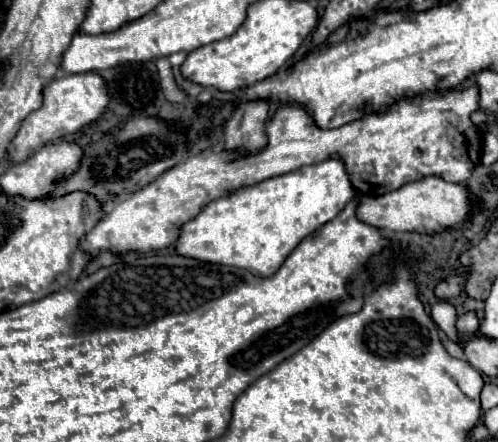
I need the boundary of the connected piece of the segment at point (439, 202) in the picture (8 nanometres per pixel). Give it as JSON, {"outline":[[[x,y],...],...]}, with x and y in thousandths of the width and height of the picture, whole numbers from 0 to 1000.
{"outline":[[[853,400],[833,414],[817,414],[797,432],[737,446],[717,441],[717,491],[721,500],[757,518],[785,523],[841,523],[841,527],[886,527],[898,514],[934,514],[942,495],[946,455],[938,428],[918,414],[898,414],[882,400]]]}

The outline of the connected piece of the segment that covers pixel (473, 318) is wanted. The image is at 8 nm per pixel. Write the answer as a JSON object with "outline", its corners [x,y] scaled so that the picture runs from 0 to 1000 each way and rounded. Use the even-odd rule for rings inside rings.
{"outline":[[[938,704],[938,708],[930,708],[922,722],[918,722],[918,753],[922,758],[938,758],[938,762],[946,762],[946,758],[954,758],[958,753],[958,744],[962,744],[962,722],[958,722],[958,713],[950,708],[950,704]]]}

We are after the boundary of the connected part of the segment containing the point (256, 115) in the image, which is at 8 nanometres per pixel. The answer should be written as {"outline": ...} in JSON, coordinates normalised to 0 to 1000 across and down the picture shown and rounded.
{"outline":[[[532,224],[484,229],[452,283],[452,337],[484,346],[512,346],[532,333],[532,274],[540,233]]]}

